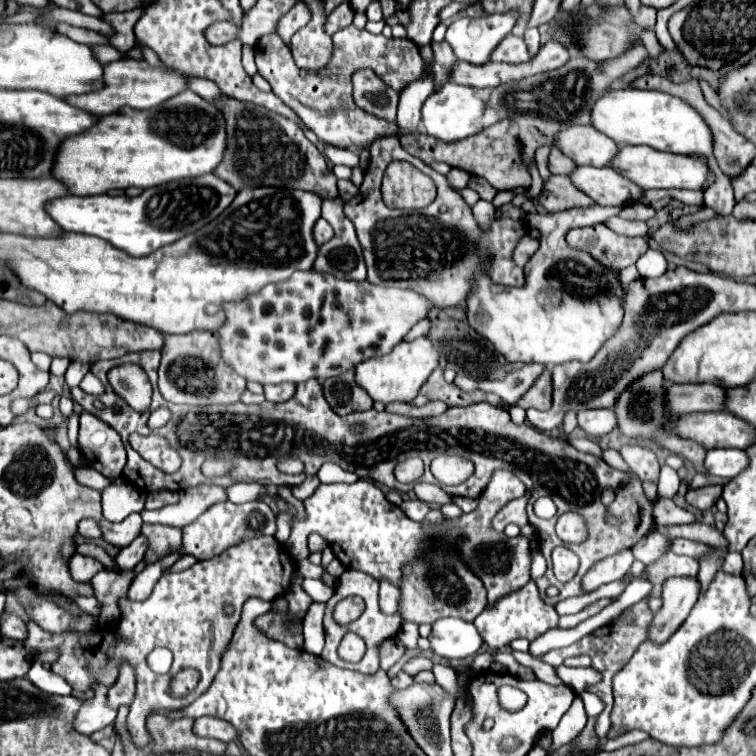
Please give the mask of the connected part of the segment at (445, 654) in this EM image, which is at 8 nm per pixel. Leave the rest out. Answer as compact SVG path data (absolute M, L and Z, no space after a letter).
M444 618L432 624L430 648L446 660L464 660L476 656L484 644L476 626L460 618Z

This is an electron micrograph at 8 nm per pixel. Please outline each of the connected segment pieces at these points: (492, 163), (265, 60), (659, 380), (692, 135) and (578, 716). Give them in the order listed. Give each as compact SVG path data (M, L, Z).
M500 120L492 124L490 128L482 130L476 136L464 138L460 142L444 142L424 132L406 134L400 138L400 144L406 152L412 156L418 156L422 162L446 162L452 168L460 168L464 172L470 172L474 176L486 178L496 190L512 190L512 188L530 188L532 178L530 172L522 160L522 144L516 134L510 132L510 120Z
M356 26L338 30L332 36L332 42L334 42L334 50L328 64L320 70L304 70L296 66L292 52L282 42L282 38L278 34L270 34L260 38L260 42L254 48L256 66L258 66L258 74L270 82L272 92L300 116L306 128L310 128L324 144L346 148L346 150L354 150L354 148L362 150L362 148L368 148L378 138L400 136L400 128L396 122L388 122L374 114L368 114L354 104L354 98L352 98L354 72L362 68L370 68L386 86L394 88L396 92L404 90L410 82L422 76L432 76L434 90L440 90L446 82L450 82L452 68L456 64L456 56L452 54L452 48L448 42L432 42L434 58L430 64L418 54L418 46L412 44L412 40L384 38L382 34L374 36L368 30L358 30Z
M662 370L646 372L644 376L640 376L638 380L634 380L632 384L628 384L626 390L618 396L618 400L614 404L614 414L616 414L616 420L618 420L618 428L628 438L638 438L642 442L654 442L660 448L666 448L668 452L682 456L686 462L690 462L690 466L694 468L694 472L708 474L704 470L706 450L698 442L684 440L682 436L678 436L676 432L670 430L670 424L678 422L678 416L668 412L666 390L668 390L668 386L666 386L666 380L662 376Z
M638 88L610 90L608 96L602 96L596 102L596 108L592 112L592 126L616 140L620 146L644 144L654 150L672 154L700 154L714 168L714 136L710 126L698 110L668 92Z
M580 696L574 698L570 710L564 714L564 718L560 720L556 732L552 732L552 746L547 750L548 754L552 754L562 748L564 744L570 744L586 726L586 712L584 712L584 704L580 700Z

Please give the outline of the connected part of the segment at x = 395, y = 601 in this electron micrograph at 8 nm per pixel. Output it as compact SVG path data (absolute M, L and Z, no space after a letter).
M380 582L380 608L386 614L398 614L400 610L400 590L390 584Z

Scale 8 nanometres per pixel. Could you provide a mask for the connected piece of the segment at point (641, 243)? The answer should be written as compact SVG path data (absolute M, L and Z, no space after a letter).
M604 224L574 228L568 232L566 240L572 248L586 250L596 260L600 260L600 264L616 270L636 264L636 260L648 250L646 238L628 238L612 232Z

